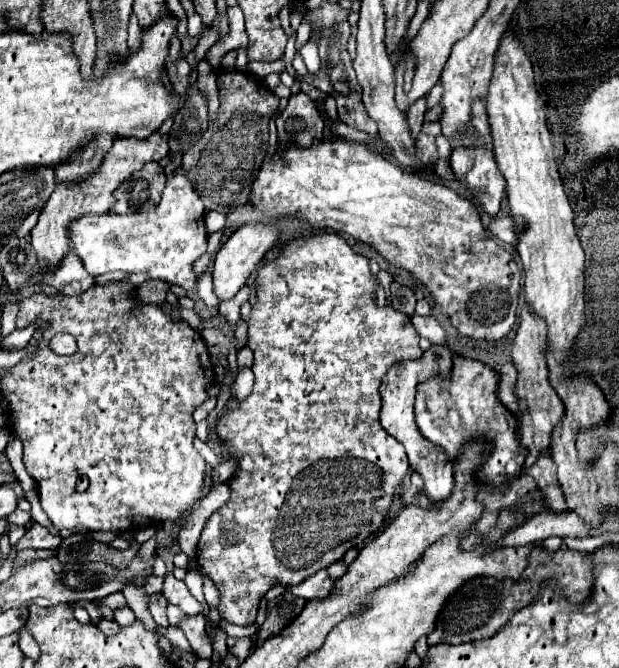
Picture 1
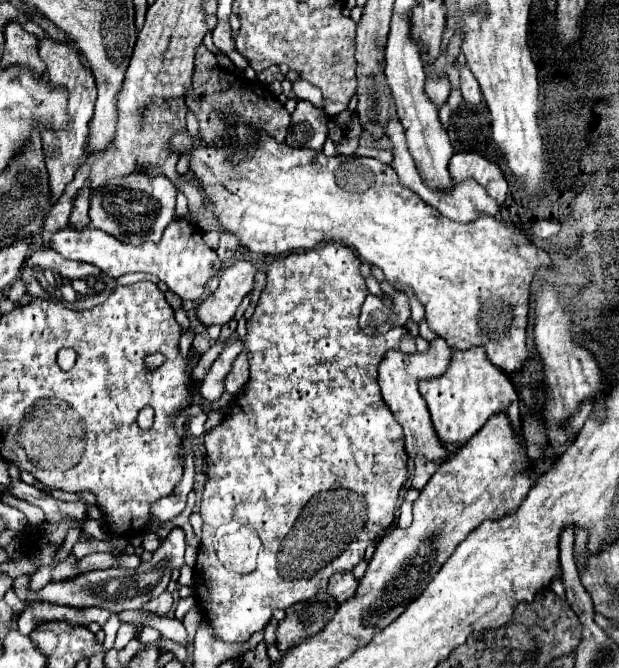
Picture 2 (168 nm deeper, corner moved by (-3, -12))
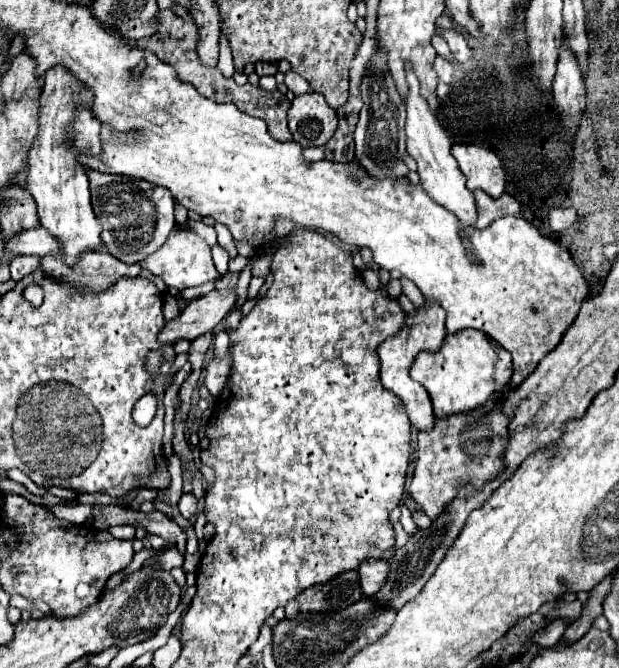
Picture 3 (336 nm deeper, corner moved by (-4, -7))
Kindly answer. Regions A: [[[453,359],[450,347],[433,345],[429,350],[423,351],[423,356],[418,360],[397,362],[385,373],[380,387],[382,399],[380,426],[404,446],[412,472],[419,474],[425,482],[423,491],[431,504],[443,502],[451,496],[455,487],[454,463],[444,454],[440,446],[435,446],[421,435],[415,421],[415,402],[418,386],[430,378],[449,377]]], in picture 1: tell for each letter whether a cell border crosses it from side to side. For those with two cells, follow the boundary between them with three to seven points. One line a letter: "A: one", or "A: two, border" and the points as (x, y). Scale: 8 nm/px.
A: one

